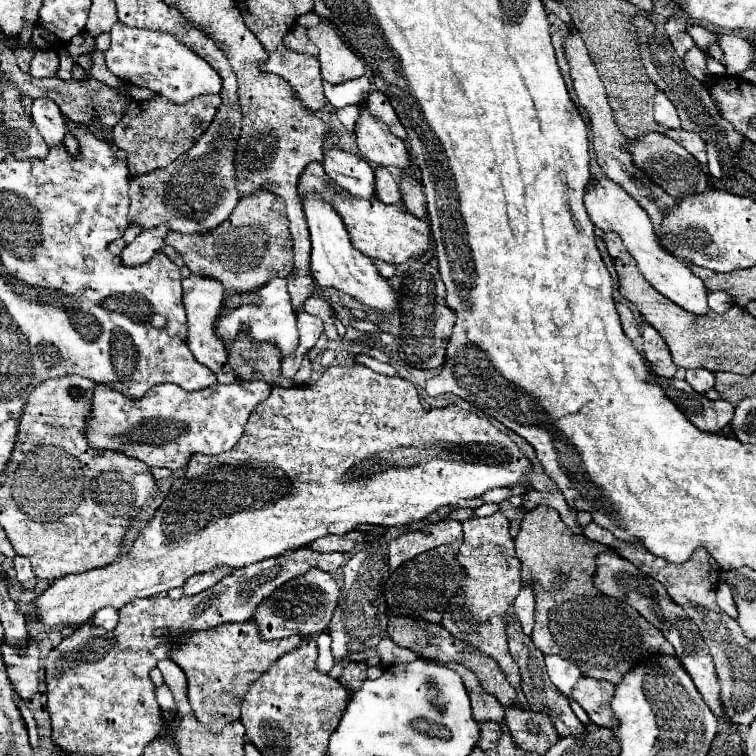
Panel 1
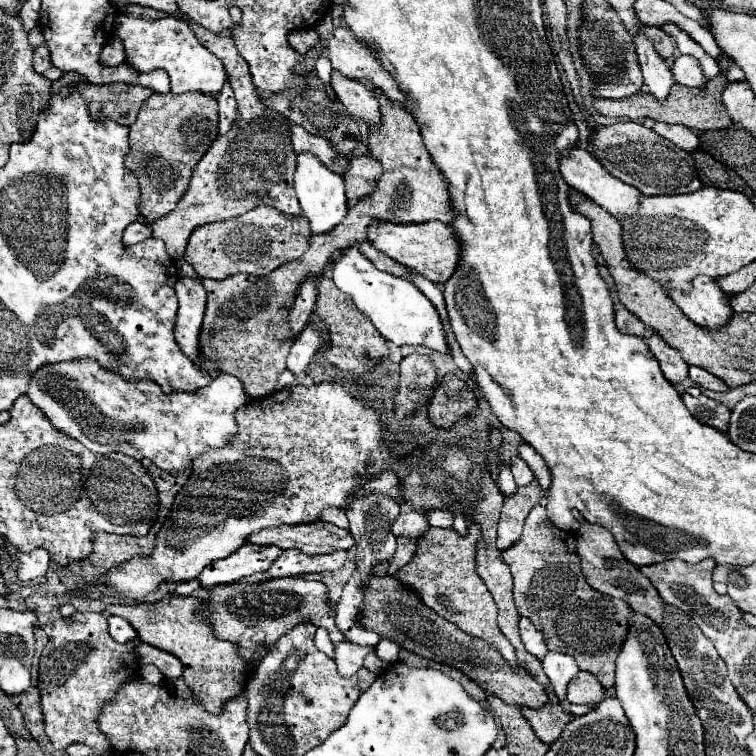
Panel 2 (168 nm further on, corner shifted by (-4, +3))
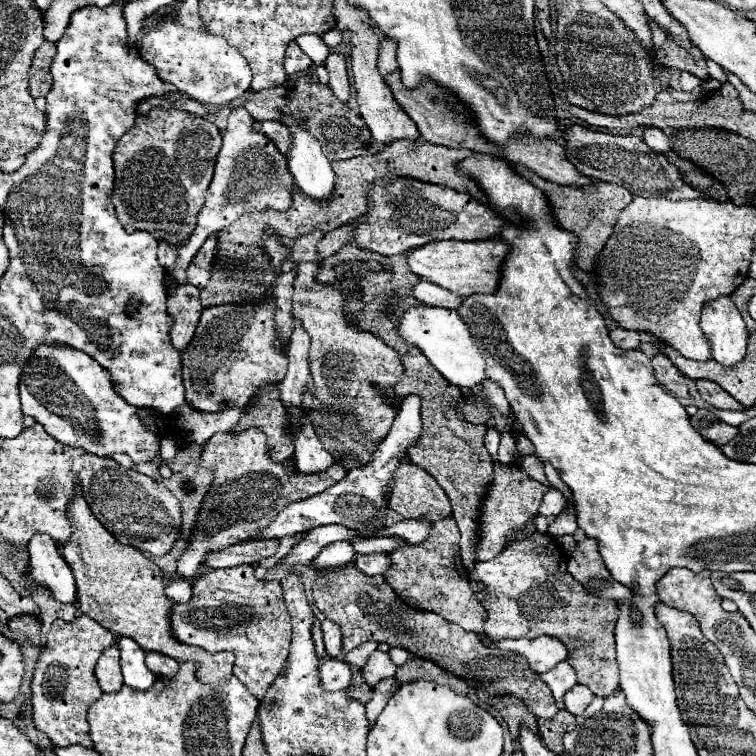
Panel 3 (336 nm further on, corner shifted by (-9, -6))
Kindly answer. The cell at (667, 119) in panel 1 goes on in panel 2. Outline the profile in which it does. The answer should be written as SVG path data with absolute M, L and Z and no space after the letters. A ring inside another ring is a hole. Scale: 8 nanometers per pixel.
M637 32L633 36L633 42L635 42L637 54L639 54L639 66L641 66L649 92L655 98L665 100L673 86L673 76L671 76L669 64L657 54L653 42L647 40L647 36L643 36L643 32Z

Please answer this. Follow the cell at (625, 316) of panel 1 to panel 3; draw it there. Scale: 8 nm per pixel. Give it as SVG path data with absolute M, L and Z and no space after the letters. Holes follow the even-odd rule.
M614 327L610 331L610 337L616 347L620 349L638 349L640 347L640 333L624 327Z

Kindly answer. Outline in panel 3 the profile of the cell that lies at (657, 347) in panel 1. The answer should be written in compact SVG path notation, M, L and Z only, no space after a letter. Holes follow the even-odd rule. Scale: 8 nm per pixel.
M658 353L652 357L652 365L654 365L654 373L656 373L656 381L666 387L672 395L676 397L686 397L688 395L688 383L686 377L672 365L672 361Z

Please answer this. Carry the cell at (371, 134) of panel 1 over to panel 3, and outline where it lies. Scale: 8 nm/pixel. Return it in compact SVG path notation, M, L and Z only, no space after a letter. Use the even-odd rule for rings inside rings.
M332 53L326 59L326 69L330 73L330 89L334 91L334 95L342 103L348 103L348 99L350 99L350 75L348 75L346 57Z

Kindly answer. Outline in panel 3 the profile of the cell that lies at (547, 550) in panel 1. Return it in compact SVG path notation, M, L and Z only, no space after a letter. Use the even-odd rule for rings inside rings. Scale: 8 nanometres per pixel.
M538 529L530 533L526 539L518 539L508 543L508 547L492 561L480 561L476 565L476 573L470 573L470 583L478 593L480 601L488 609L488 619L484 631L490 639L520 639L520 637L540 637L548 635L564 643L568 649L566 661L576 669L578 683L590 687L590 691L602 699L616 693L618 687L618 665L616 665L616 651L614 651L614 625L618 619L618 603L608 599L598 599L590 595L566 569L568 559L566 551L556 543L556 539L548 533L540 533ZM478 583L486 589L480 591Z

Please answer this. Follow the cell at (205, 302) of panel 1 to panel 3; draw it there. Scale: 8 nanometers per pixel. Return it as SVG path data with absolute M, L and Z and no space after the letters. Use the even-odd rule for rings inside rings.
M182 283L170 291L168 311L174 317L170 339L178 351L184 351L186 345L190 345L202 309L204 307L200 303L200 289L196 289L194 285Z

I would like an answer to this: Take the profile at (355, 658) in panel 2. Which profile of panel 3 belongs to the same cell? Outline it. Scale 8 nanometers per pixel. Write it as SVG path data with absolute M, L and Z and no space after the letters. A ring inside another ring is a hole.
M324 657L320 661L320 675L326 691L338 691L350 687L352 681L352 669L346 661L334 659L334 657Z

